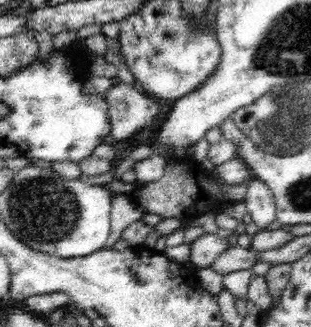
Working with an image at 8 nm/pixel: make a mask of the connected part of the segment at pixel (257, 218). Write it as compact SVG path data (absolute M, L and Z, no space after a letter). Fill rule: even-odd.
M256 176L252 177L247 186L247 196L243 203L247 206L252 221L261 230L276 226L276 199L269 186Z

